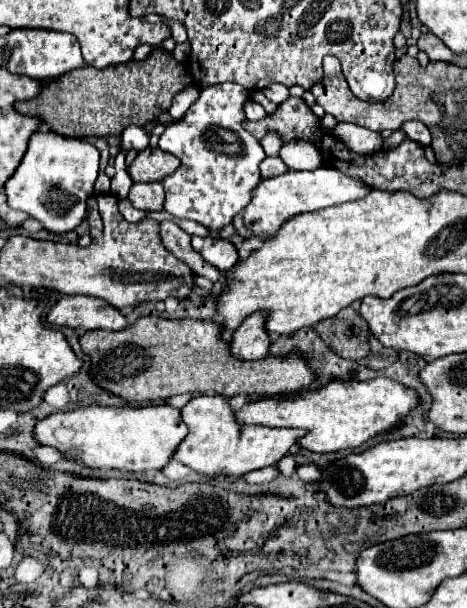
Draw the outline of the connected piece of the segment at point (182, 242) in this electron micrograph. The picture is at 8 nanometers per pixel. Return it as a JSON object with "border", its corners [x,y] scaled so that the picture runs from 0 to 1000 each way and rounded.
{"border":[[[347,363],[343,367],[343,390],[351,396],[351,406],[360,406],[407,442],[415,442],[415,449],[445,456],[450,462],[467,462],[467,456],[475,456],[475,449],[458,436],[450,436],[428,416],[420,416],[411,410],[407,387],[394,383],[373,363]]]}

